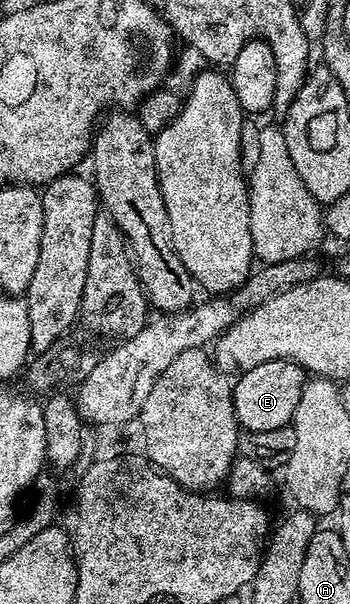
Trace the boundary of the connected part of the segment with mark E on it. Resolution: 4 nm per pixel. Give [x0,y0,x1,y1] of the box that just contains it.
[232,360,306,434]

